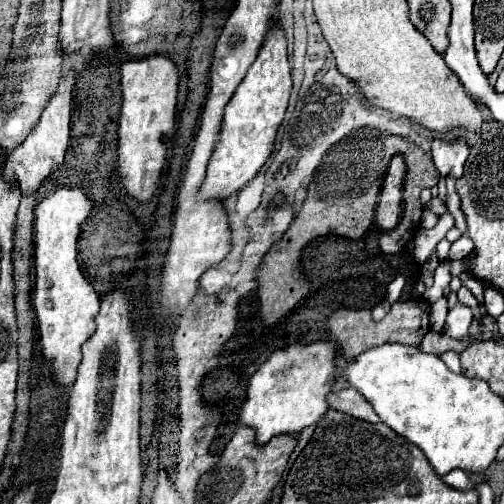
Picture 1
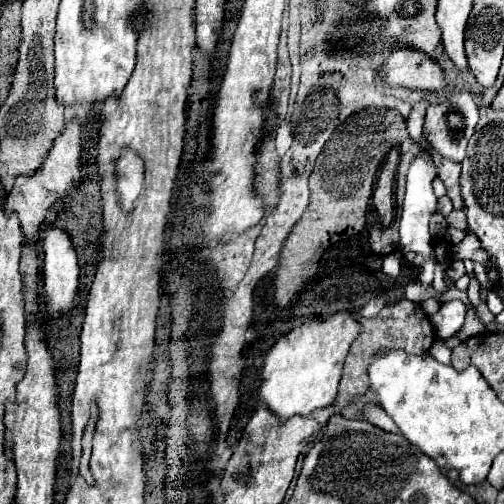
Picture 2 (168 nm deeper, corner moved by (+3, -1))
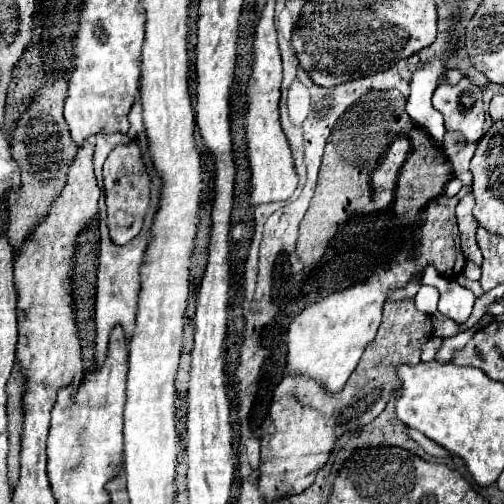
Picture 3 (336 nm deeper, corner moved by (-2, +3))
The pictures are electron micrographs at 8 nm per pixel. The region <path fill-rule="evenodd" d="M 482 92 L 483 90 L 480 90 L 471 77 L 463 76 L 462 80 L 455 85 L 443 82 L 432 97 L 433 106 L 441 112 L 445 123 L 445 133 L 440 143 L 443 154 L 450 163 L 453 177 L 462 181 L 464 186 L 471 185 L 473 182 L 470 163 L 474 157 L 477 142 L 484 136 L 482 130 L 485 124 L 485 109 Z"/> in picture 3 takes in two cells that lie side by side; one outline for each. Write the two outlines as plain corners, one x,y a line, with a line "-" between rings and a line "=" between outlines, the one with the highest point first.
463,76
455,85
443,82
432,97
434,108
442,114
445,129
461,133
467,143
477,143
484,136
482,92
471,77
=
445,129
440,145
443,154
446,155
447,162
450,163
453,177
462,181
464,186
471,185
473,175
470,171
470,163
474,157
477,143
467,143
461,133

